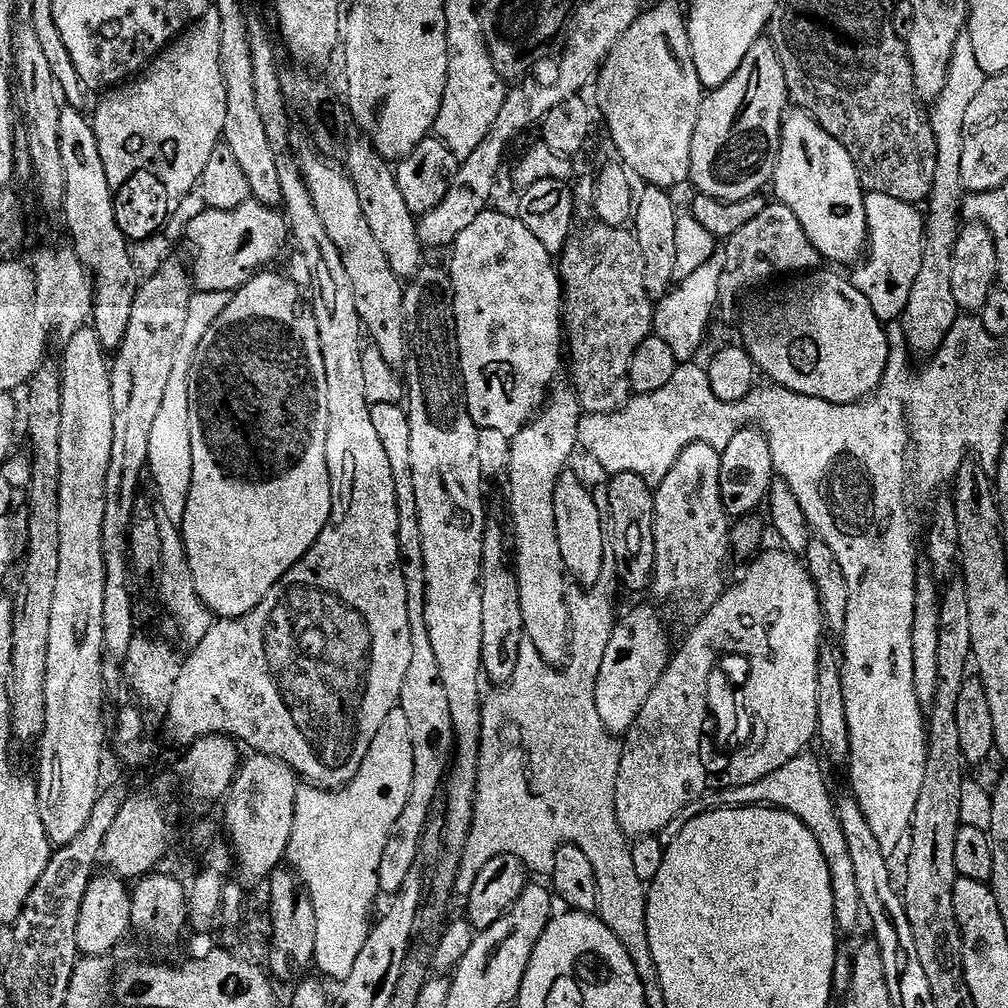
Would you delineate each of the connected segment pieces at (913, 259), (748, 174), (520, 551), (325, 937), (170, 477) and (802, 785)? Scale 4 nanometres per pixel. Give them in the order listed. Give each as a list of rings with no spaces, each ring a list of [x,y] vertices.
[[[869,192],[864,197],[864,206],[868,223],[868,251],[850,279],[866,302],[870,302],[881,322],[899,321],[922,266],[926,220],[917,205],[898,202],[898,198],[890,198],[890,194]]]
[[[761,38],[754,46],[750,46],[750,54],[742,58],[742,66],[738,66],[738,74],[730,78],[730,82],[723,84],[721,88],[713,88],[704,97],[700,105],[698,122],[694,126],[694,142],[690,142],[690,184],[696,187],[695,191],[710,198],[723,200],[726,203],[736,203],[742,199],[763,193],[764,187],[769,187],[772,179],[772,171],[776,168],[776,149],[780,147],[780,128],[784,125],[784,118],[790,108],[790,97],[786,86],[786,74],[782,71],[782,64],[776,53],[776,45],[771,39]]]
[[[556,386],[551,389],[550,395],[547,397],[546,403],[544,407],[540,409],[538,415],[536,415],[518,435],[511,437],[510,444],[512,444],[512,449],[508,452],[508,512],[512,515],[510,544],[514,549],[514,571],[516,574],[516,585],[520,591],[520,609],[522,610],[522,618],[524,619],[524,630],[527,639],[532,639],[533,646],[531,647],[534,649],[535,654],[550,665],[562,663],[569,658],[569,601],[566,599],[566,596],[564,598],[564,580],[566,581],[566,573],[564,571],[564,564],[560,560],[560,551],[558,550],[558,530],[556,529],[556,519],[554,518],[554,490],[561,476],[565,475],[567,468],[564,467],[572,460],[572,451],[577,451],[578,426],[580,425],[582,415],[580,402],[576,398],[575,391],[568,386],[565,386],[565,388],[560,387],[561,386]]]
[[[396,707],[390,710],[390,714],[386,714],[386,722],[382,722],[378,734],[374,734],[374,742],[370,742],[370,750],[366,750],[366,758],[349,784],[339,790],[325,790],[315,786],[297,787],[294,826],[286,860],[287,863],[292,863],[293,870],[300,875],[299,883],[302,888],[304,883],[303,891],[314,910],[314,964],[317,969],[320,967],[321,977],[329,976],[333,982],[350,978],[354,961],[362,952],[362,946],[366,946],[370,921],[373,919],[372,903],[380,892],[378,866],[382,862],[389,836],[393,835],[401,816],[409,811],[408,799],[412,796],[412,779],[416,767],[418,765],[414,762],[414,750],[410,746],[406,716],[402,714],[400,707]]]
[[[196,292],[190,302],[190,318],[186,318],[186,331],[182,333],[182,342],[178,346],[178,354],[174,358],[174,370],[170,374],[170,382],[162,394],[162,406],[158,409],[158,418],[150,426],[150,442],[148,443],[147,471],[152,472],[152,480],[156,483],[156,496],[160,499],[159,511],[164,511],[163,519],[175,525],[184,520],[186,502],[190,494],[190,478],[192,477],[192,451],[190,450],[190,390],[188,389],[188,373],[192,370],[192,361],[206,330],[220,316],[226,303],[223,292]]]
[[[812,754],[795,756],[790,762],[786,762],[786,766],[774,770],[768,777],[764,777],[750,786],[727,788],[725,792],[714,792],[701,796],[693,804],[685,806],[669,822],[666,829],[667,835],[669,837],[677,836],[679,832],[684,831],[686,822],[690,822],[695,816],[706,814],[713,808],[730,808],[736,805],[781,808],[782,811],[794,814],[800,819],[801,825],[807,828],[814,837],[815,843],[826,861],[827,871],[832,877],[837,925],[841,929],[854,927],[856,919],[862,916],[860,893],[856,890],[856,879],[854,878],[854,866],[844,845],[844,835],[840,829],[840,824],[836,820],[833,799],[828,798],[828,788],[824,785],[824,776],[822,773],[816,772],[816,760]]]

